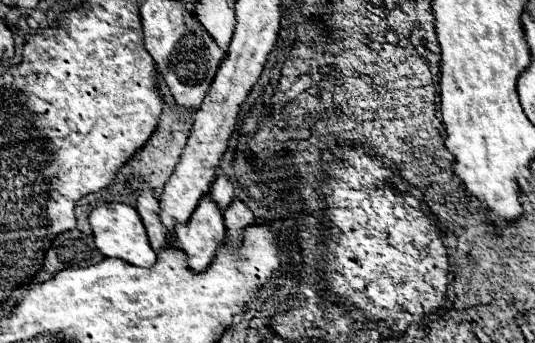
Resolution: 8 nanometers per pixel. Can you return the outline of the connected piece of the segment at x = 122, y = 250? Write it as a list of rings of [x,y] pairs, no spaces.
[[[110,203],[104,207],[96,207],[88,219],[94,233],[94,243],[104,257],[118,257],[136,267],[152,267],[156,263],[158,253],[150,247],[146,229],[134,207],[124,203]]]

